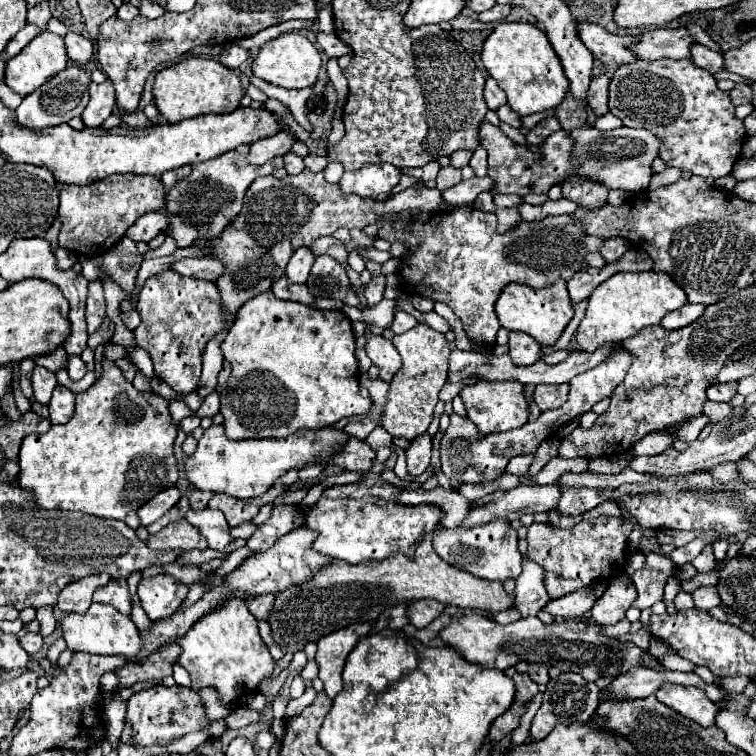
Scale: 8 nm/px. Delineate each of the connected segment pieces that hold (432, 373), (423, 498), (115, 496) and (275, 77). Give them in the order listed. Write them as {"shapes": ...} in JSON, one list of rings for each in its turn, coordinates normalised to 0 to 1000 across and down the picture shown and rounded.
{"shapes":[[[[553,429],[550,434],[526,442],[519,452],[529,466],[534,484],[524,492],[524,500],[516,505],[513,532],[508,534],[505,545],[505,566],[519,577],[534,577],[537,582],[548,582],[553,574],[561,574],[571,558],[579,519],[593,500],[595,460],[587,442],[571,437],[563,429]]],[[[577,643],[571,648],[561,648],[561,646],[540,648],[540,653],[529,653],[526,664],[534,664],[534,667],[561,667],[561,664],[579,667],[593,680],[587,688],[587,696],[593,696],[593,698],[606,698],[627,669],[611,653],[606,656],[606,651],[595,651],[595,648],[587,648],[582,643]]],[[[138,476],[135,500],[127,508],[122,508],[114,519],[108,519],[108,521],[101,524],[101,542],[98,542],[98,550],[95,550],[93,558],[74,561],[61,574],[56,574],[56,577],[40,574],[40,577],[32,579],[29,593],[26,593],[26,627],[24,627],[24,640],[29,646],[34,646],[34,648],[42,648],[48,653],[50,669],[56,669],[61,675],[71,675],[71,672],[74,675],[101,675],[101,677],[111,677],[111,680],[122,680],[122,683],[132,683],[132,685],[164,688],[172,675],[183,675],[190,664],[196,664],[209,651],[230,643],[233,635],[235,635],[235,611],[230,606],[230,582],[233,582],[233,574],[235,574],[235,561],[228,556],[222,537],[225,537],[225,532],[217,529],[214,524],[204,524],[198,519],[183,519],[175,511],[175,505],[169,505],[164,500],[161,489],[151,479]]],[[[384,42],[384,45],[373,45],[357,56],[352,56],[347,63],[341,63],[336,82],[333,82],[333,98],[362,111],[362,114],[373,114],[373,116],[407,116],[418,108],[423,95],[423,71],[415,63],[415,58],[394,45],[394,42]]]]}

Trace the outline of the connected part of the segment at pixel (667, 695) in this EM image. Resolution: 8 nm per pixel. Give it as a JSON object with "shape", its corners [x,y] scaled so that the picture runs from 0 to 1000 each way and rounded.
{"shape":[[[876,907],[868,915],[870,926],[897,942],[905,950],[923,955],[926,960],[937,963],[947,958],[950,934],[923,910],[905,910],[905,907]]]}

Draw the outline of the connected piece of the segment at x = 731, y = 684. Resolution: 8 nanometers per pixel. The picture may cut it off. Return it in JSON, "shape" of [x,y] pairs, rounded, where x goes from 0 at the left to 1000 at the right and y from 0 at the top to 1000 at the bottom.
{"shape":[[[955,894],[955,897],[947,897],[947,905],[952,910],[958,910],[960,915],[968,915],[968,918],[981,915],[989,902],[992,902],[989,894]]]}

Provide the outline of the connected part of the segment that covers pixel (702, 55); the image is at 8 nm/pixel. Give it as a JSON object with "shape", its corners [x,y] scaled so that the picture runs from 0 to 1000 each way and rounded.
{"shape":[[[918,58],[915,61],[915,82],[926,90],[934,90],[939,98],[947,98],[947,95],[955,95],[960,93],[958,90],[958,77],[952,69],[944,69],[929,58]]]}

